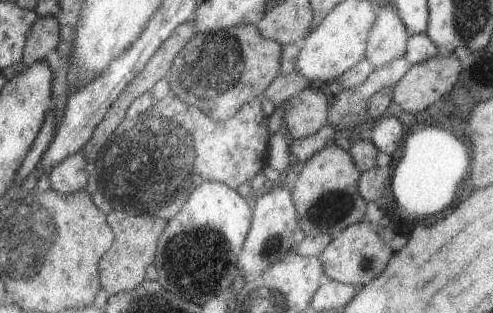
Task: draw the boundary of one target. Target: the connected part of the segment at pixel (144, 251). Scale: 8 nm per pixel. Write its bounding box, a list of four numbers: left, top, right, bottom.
[99,212,165,295]

